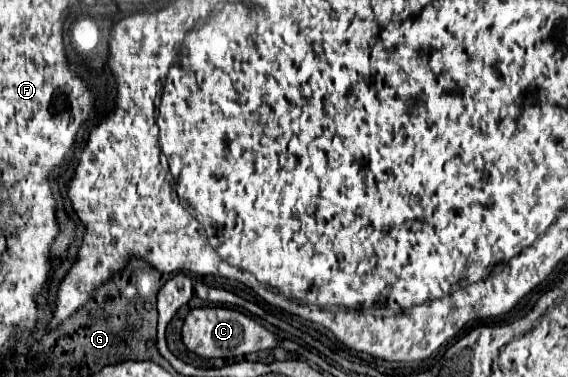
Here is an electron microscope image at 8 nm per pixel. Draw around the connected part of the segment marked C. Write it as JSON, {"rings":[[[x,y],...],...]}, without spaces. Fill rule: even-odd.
{"rings":[[[196,307],[190,309],[190,313],[184,319],[182,325],[182,343],[188,351],[200,355],[200,357],[236,357],[236,355],[248,355],[262,349],[276,347],[276,337],[266,331],[260,323],[252,321],[240,311],[232,311],[226,307]]]}

